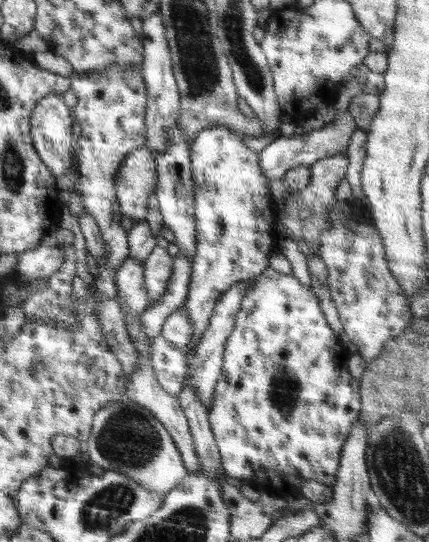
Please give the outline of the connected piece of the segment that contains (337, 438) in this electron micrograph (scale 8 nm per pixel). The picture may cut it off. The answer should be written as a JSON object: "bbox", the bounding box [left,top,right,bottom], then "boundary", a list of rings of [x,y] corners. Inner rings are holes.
{"bbox":[208,266,360,497],"boundary":[[[269,266],[255,278],[254,283],[250,283],[250,287],[242,299],[234,325],[228,342],[225,343],[223,372],[214,387],[211,407],[208,410],[208,420],[218,446],[218,453],[222,459],[224,473],[240,481],[245,480],[253,485],[256,483],[261,489],[271,493],[276,492],[278,497],[285,497],[289,493],[301,495],[299,484],[303,479],[313,479],[313,481],[332,487],[336,482],[345,441],[349,439],[353,422],[358,421],[360,414],[360,380],[351,376],[348,368],[348,357],[345,356],[342,342],[339,335],[329,327],[329,322],[321,309],[317,296],[292,274],[285,275]]]}

